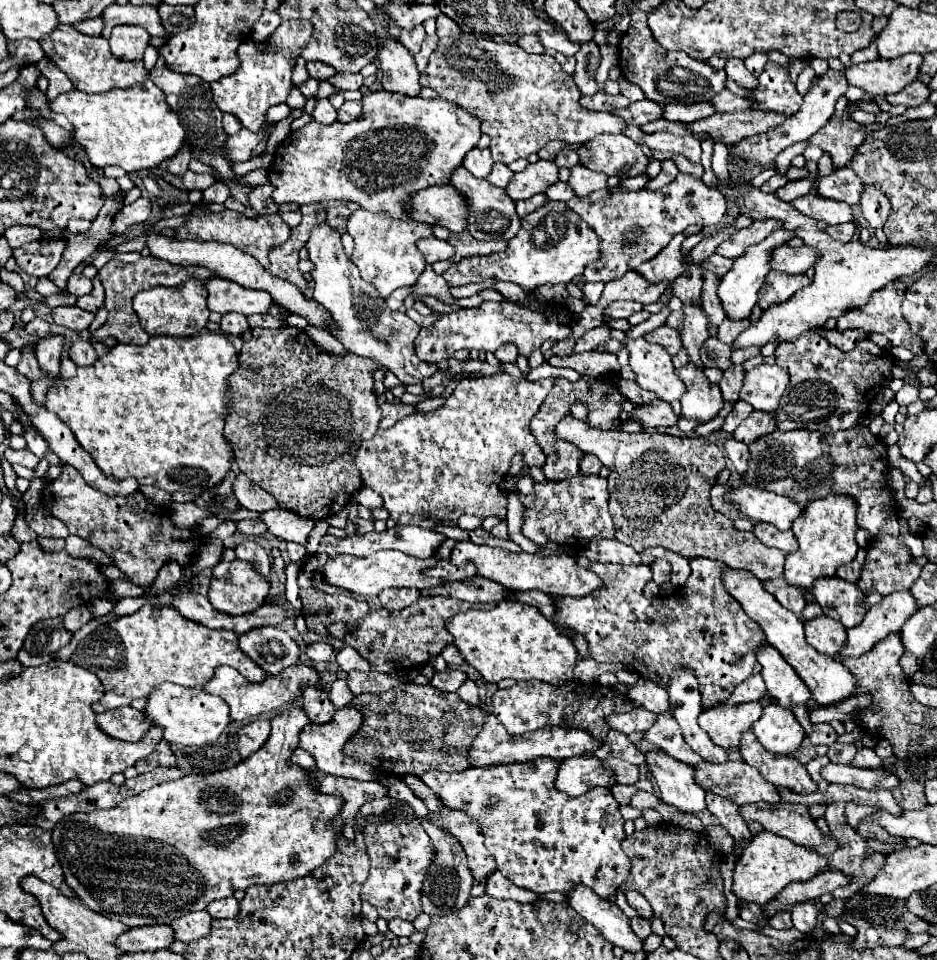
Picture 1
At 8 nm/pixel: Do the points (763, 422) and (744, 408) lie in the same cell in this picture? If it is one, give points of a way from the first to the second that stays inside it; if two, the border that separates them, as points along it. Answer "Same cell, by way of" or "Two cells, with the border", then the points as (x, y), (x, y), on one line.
Two cells, with the border (732, 436), (733, 433), (736, 431), (736, 428), (738, 428), (738, 426), (746, 418), (748, 418), (748, 416), (754, 410)

